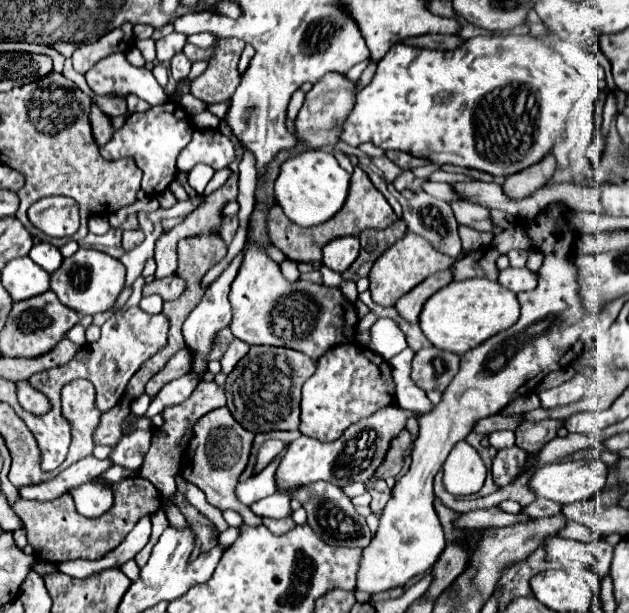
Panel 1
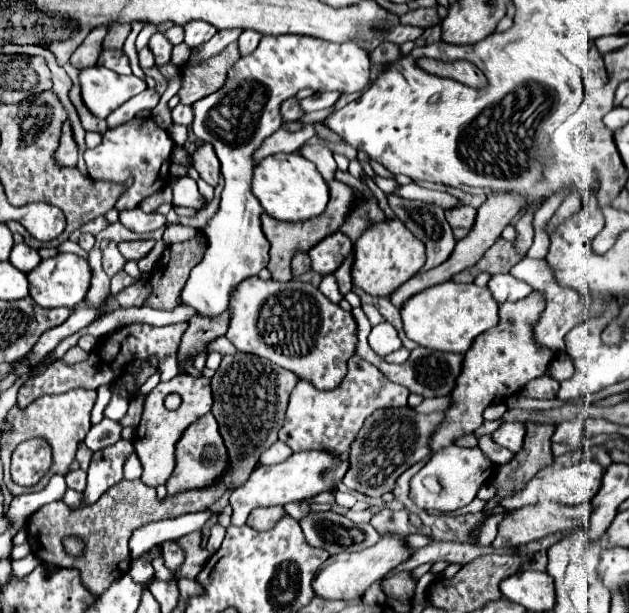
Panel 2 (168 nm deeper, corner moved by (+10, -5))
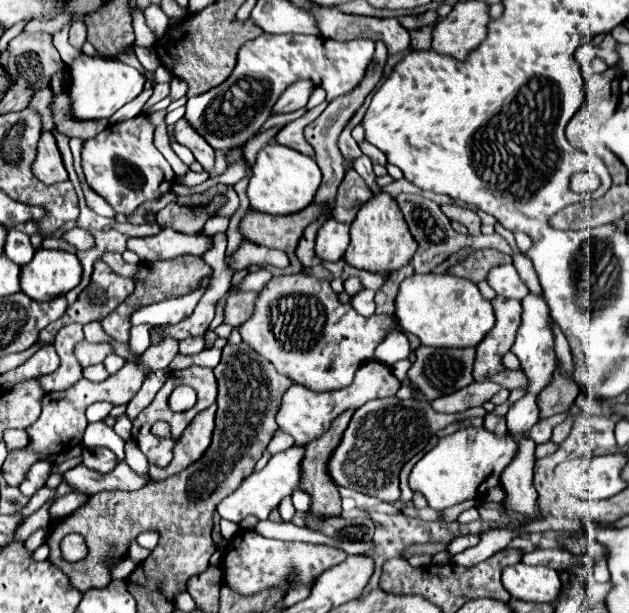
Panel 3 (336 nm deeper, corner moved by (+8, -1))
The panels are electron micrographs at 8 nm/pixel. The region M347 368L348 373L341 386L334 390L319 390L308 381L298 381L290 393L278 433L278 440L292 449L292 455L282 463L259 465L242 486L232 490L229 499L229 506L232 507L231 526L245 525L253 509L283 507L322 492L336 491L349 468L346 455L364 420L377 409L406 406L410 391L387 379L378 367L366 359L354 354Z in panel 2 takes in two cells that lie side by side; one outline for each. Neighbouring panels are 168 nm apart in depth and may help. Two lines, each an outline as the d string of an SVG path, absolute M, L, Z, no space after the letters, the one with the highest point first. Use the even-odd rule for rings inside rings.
M354 354L347 368L348 373L339 388L319 390L310 382L299 380L290 393L278 440L286 443L293 452L327 450L347 455L358 430L370 414L381 408L406 406L410 391L387 379L378 367L366 359Z
M312 450L292 452L292 455L272 466L259 465L252 470L242 486L232 490L229 506L232 507L231 526L245 525L248 515L257 508L283 507L290 502L310 499L322 492L336 491L349 468L345 454L334 451Z

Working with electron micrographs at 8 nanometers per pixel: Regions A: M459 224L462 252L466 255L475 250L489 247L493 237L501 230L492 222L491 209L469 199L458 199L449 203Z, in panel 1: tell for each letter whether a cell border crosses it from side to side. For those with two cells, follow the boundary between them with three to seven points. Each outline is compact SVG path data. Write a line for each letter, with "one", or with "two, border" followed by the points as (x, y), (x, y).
A: two, border (459, 225), (462, 224), (473, 229), (485, 231), (493, 236)

